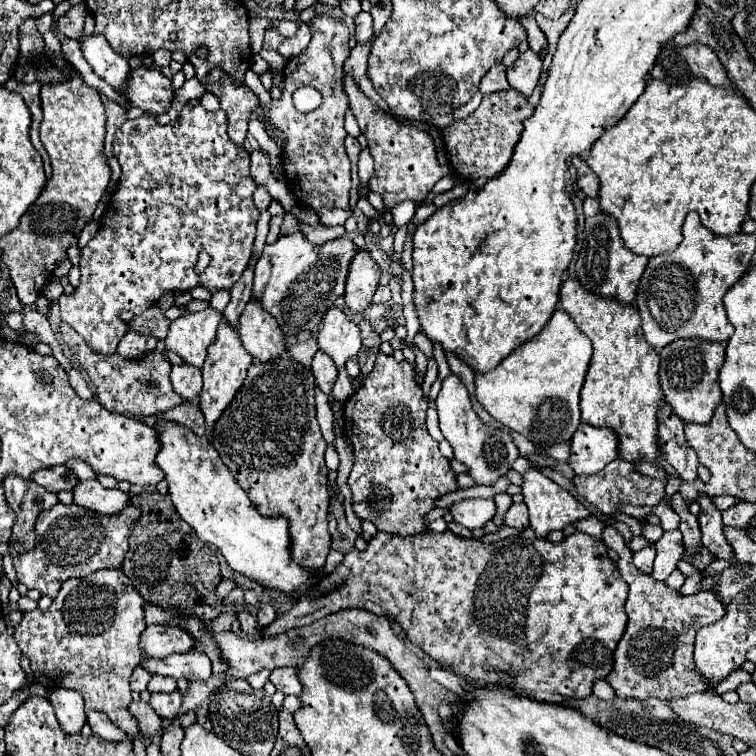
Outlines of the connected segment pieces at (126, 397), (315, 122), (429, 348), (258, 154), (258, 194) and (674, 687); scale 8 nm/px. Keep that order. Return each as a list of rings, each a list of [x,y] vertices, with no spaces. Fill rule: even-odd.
[[[61,322],[61,336],[69,344],[75,360],[89,374],[95,386],[95,396],[101,402],[101,406],[105,406],[107,410],[119,412],[119,414],[135,414],[135,416],[147,416],[147,414],[161,416],[165,410],[185,402],[185,398],[181,398],[171,386],[171,380],[169,380],[171,364],[165,354],[159,354],[157,350],[153,350],[145,358],[131,360],[131,362],[127,362],[125,358],[119,358],[117,354],[109,358],[101,358],[101,354],[93,354],[93,350],[89,350],[89,346],[83,342],[83,338],[75,334],[75,330],[67,326],[65,322]]]
[[[321,14],[309,22],[311,42],[295,58],[289,58],[283,76],[285,88],[281,100],[271,100],[271,122],[283,130],[285,148],[285,182],[293,190],[299,204],[309,206],[319,212],[323,206],[337,206],[349,210],[349,190],[351,190],[351,164],[345,154],[343,140],[347,136],[343,118],[349,110],[347,94],[343,90],[343,64],[349,58],[349,30],[343,20]],[[301,86],[313,86],[321,92],[323,102],[317,110],[301,114],[291,104],[291,94]]]
[[[417,332],[417,336],[415,336],[415,346],[417,346],[427,358],[433,356],[433,342],[431,342],[423,332]]]
[[[257,148],[251,152],[251,172],[253,172],[257,186],[283,186],[281,182],[275,182],[273,174],[271,174],[269,156],[263,148]]]
[[[257,188],[253,200],[255,200],[255,206],[257,206],[259,210],[267,210],[267,206],[269,206],[269,202],[271,202],[273,198],[271,198],[271,194],[267,192],[267,188]]]
[[[606,526],[602,539],[607,547],[618,553],[617,568],[629,584],[629,598],[625,604],[629,624],[617,644],[615,666],[607,676],[615,694],[621,698],[669,700],[683,698],[693,692],[707,692],[709,682],[705,682],[693,666],[693,640],[701,626],[713,624],[725,614],[725,606],[713,592],[681,596],[677,590],[669,590],[665,582],[657,582],[649,574],[639,572],[633,566],[633,552],[614,527]],[[685,620],[689,620],[689,628],[687,624],[681,624]]]

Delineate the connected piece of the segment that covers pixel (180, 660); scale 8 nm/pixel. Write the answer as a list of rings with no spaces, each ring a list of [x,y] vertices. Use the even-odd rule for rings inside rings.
[[[189,650],[185,654],[171,654],[165,658],[145,658],[141,666],[149,674],[179,678],[199,678],[207,680],[211,676],[211,660],[205,652]]]

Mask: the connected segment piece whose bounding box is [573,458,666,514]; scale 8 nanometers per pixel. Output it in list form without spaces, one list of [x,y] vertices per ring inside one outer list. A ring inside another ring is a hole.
[[[621,458],[613,460],[611,464],[607,464],[603,470],[599,470],[597,474],[581,474],[581,476],[573,476],[573,484],[579,492],[581,498],[585,498],[587,502],[595,504],[599,512],[603,514],[615,514],[619,504],[630,504],[633,506],[657,506],[665,497],[666,483],[643,476],[633,470],[631,462],[625,462]]]

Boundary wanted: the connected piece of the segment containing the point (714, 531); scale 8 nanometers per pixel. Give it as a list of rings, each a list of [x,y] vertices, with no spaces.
[[[699,496],[697,502],[701,504],[701,514],[699,514],[699,524],[701,524],[701,544],[707,546],[717,558],[721,560],[733,560],[733,548],[727,542],[723,534],[723,522],[721,522],[721,512],[713,506],[709,496]]]

